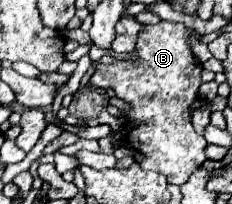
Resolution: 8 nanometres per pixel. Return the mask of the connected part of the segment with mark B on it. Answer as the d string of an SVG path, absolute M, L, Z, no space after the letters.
M160 21L158 25L144 25L138 35L136 61L114 61L112 65L98 65L90 79L92 87L112 87L116 97L130 105L126 113L124 143L144 155L144 171L162 173L168 183L182 185L208 157L204 153L206 141L192 129L192 103L198 101L198 87L202 85L202 65L188 47L194 31L184 23Z

